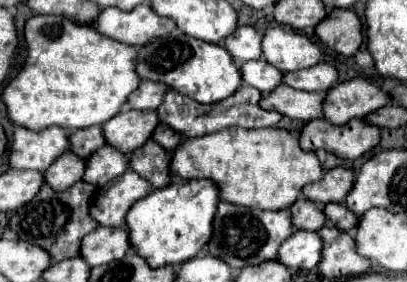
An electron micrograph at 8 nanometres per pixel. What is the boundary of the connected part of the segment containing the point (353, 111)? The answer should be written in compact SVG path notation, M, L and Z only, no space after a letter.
M354 78L340 82L326 92L324 118L332 124L346 124L352 118L364 118L366 114L388 104L390 98L376 84Z

